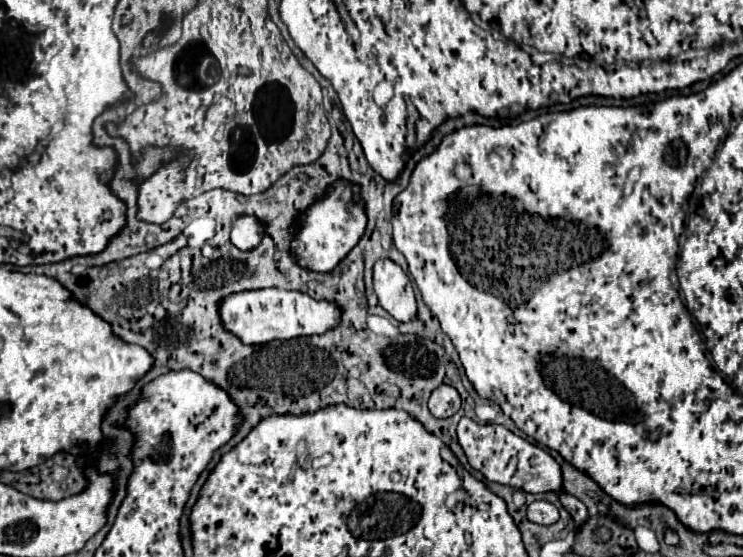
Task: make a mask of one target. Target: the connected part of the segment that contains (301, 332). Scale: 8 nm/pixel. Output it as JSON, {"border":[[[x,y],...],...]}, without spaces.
{"border":[[[266,288],[229,294],[219,302],[219,318],[223,328],[227,332],[235,334],[243,344],[267,344],[271,340],[289,340],[297,336],[313,336],[313,334],[323,334],[329,328],[335,328],[339,324],[339,308],[333,302],[317,302],[309,294],[303,292],[287,292],[287,290],[277,288]]]}

